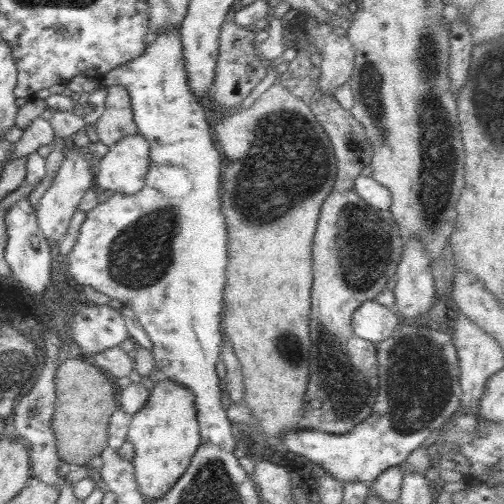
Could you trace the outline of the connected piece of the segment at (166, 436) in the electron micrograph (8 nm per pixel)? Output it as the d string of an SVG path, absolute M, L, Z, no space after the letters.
M168 378L156 381L150 384L146 405L131 416L127 436L134 448L134 456L130 464L145 503L158 500L174 487L200 445L201 435L192 394L185 386Z

